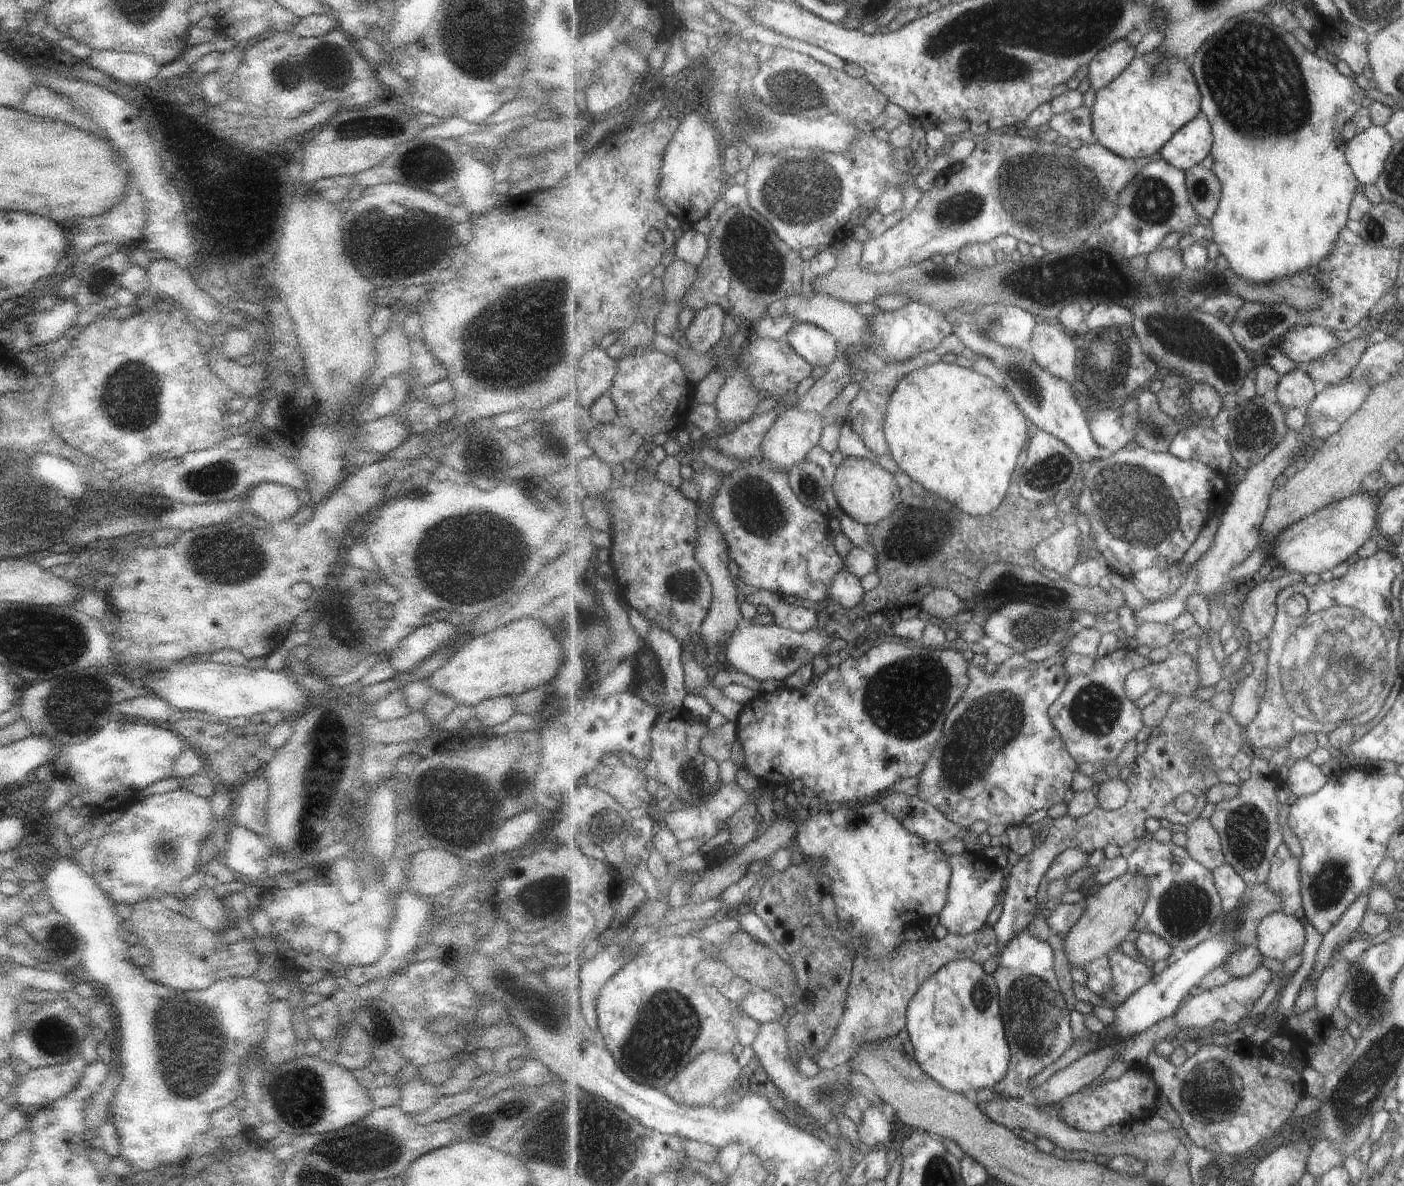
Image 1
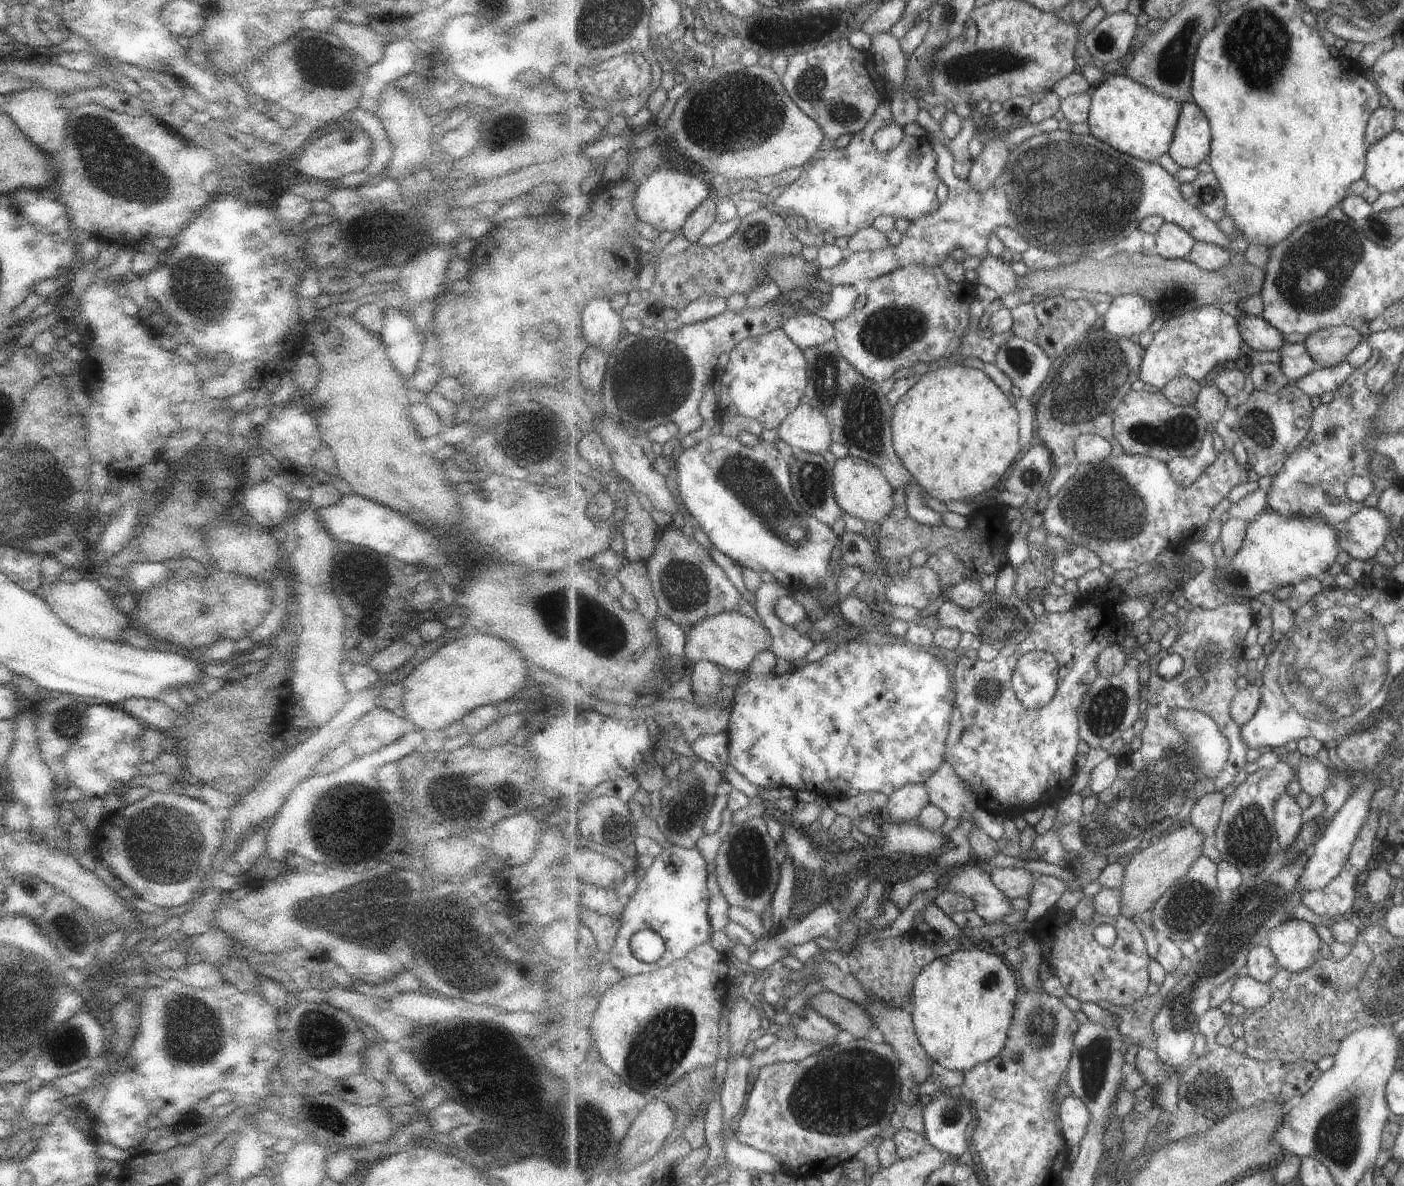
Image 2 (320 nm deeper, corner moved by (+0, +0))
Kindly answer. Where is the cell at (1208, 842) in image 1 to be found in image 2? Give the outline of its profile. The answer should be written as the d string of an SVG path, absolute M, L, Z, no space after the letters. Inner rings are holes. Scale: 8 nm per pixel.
M1215 791L1202 796L1193 807L1190 822L1204 832L1209 843L1214 839L1225 801L1225 794L1222 791Z

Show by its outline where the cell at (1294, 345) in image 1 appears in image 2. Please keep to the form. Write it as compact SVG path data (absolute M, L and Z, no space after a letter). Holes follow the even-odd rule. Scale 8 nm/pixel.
M1240 314L1238 327L1246 348L1253 351L1272 351L1279 349L1287 342L1283 334L1262 316Z

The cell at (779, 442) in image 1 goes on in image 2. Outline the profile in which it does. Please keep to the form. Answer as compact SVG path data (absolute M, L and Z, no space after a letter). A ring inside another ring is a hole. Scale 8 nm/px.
M807 402L795 408L778 428L779 440L792 449L822 455L831 448L833 425L830 418Z

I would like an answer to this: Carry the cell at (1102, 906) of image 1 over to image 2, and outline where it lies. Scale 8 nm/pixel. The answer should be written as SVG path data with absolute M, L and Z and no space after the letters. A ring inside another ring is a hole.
M1193 823L1181 825L1173 832L1159 838L1146 849L1137 850L1128 857L1126 875L1121 888L1123 916L1139 916L1151 910L1155 903L1177 882L1183 879L1193 865L1203 856L1203 846L1208 844L1208 839Z

